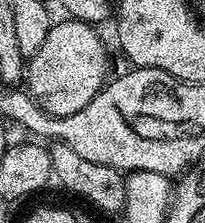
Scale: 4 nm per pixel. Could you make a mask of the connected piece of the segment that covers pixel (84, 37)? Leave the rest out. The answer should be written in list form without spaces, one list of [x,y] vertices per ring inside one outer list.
[[[69,17],[53,22],[52,28],[46,33],[46,41],[42,41],[42,49],[34,53],[26,63],[26,90],[36,98],[41,109],[54,117],[66,117],[70,113],[78,113],[78,109],[86,109],[90,101],[109,82],[108,75],[108,47],[100,40],[100,35],[95,26],[83,23]]]

